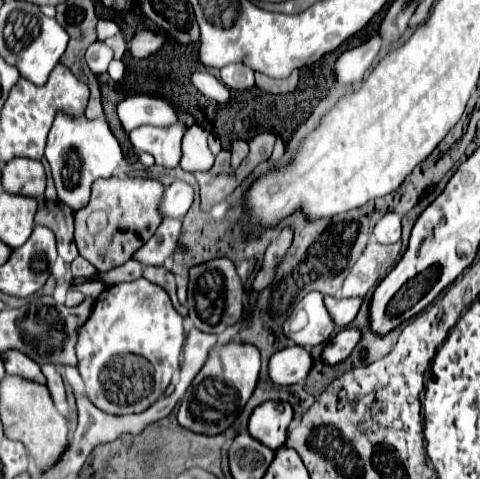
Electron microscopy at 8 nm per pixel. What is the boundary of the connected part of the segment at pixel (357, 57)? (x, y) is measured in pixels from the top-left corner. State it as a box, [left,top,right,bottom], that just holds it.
[335,36,381,86]

